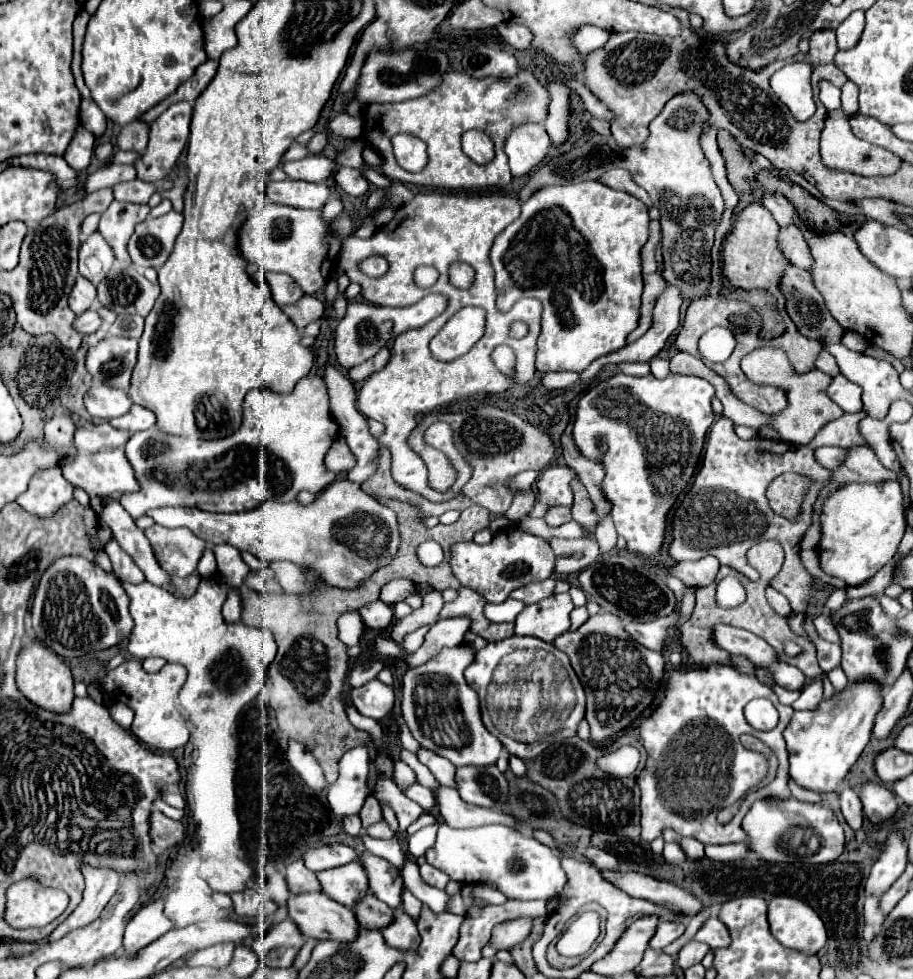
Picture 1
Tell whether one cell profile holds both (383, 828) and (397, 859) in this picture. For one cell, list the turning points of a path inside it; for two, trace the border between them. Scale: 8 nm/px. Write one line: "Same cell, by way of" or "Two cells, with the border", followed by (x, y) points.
Two cells, with the border (365, 831), (369, 837), (380, 840), (389, 840), (391, 839), (391, 837), (394, 837), (397, 834)

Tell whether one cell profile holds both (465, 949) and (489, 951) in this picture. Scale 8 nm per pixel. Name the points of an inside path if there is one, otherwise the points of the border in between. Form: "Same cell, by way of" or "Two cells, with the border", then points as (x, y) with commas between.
Two cells, with the border (482, 958), (481, 951), (483, 950), (483, 947), (490, 941), (492, 931), (494, 930), (495, 925), (526, 917), (530, 917), (533, 920)

